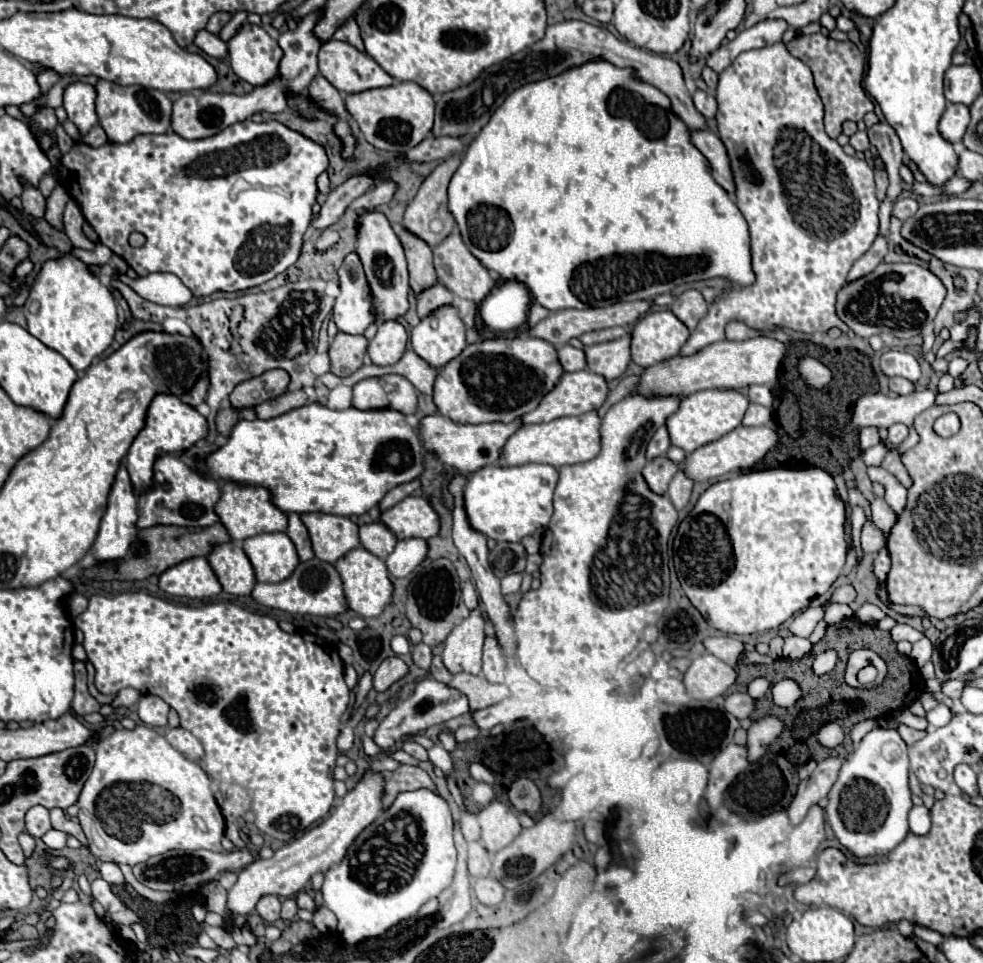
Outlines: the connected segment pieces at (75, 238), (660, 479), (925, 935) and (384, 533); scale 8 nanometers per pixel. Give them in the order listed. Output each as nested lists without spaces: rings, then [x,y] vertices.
[[[70,200],[66,204],[66,210],[64,210],[64,230],[66,230],[66,236],[70,238],[70,242],[74,246],[84,248],[84,250],[94,250],[96,244],[84,236],[82,224],[84,224],[82,210],[80,210],[80,206],[74,200]]]
[[[660,456],[644,466],[642,476],[652,492],[664,496],[668,492],[668,484],[670,484],[672,476],[676,474],[676,470],[678,470],[676,464],[672,464],[666,456]]]
[[[914,926],[914,932],[916,932],[916,936],[918,936],[918,938],[922,938],[922,940],[926,940],[926,942],[934,944],[934,946],[938,946],[938,942],[942,942],[942,936],[940,936],[938,932],[930,930],[930,928],[924,928],[924,926]]]
[[[372,522],[360,526],[360,542],[368,552],[386,560],[398,540],[382,522]]]

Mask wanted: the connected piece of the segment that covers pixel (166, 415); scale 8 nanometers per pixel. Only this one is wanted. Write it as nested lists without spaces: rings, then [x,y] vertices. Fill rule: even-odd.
[[[158,394],[146,414],[146,426],[144,430],[136,436],[132,442],[128,456],[126,456],[126,468],[132,480],[134,494],[144,494],[152,488],[152,478],[154,478],[154,462],[162,454],[180,454],[194,446],[198,440],[208,436],[208,424],[206,418],[200,416],[194,408],[182,404],[180,398],[168,396],[168,394]]]

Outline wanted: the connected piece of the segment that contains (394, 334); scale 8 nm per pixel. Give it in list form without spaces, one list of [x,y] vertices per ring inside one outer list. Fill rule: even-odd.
[[[384,322],[378,334],[368,342],[368,356],[378,366],[396,364],[406,350],[408,334],[400,322]]]

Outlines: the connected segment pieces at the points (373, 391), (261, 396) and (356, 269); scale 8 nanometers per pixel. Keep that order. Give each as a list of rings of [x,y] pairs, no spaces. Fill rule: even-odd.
[[[380,376],[366,378],[354,386],[352,406],[358,410],[374,408],[392,408],[402,414],[416,412],[416,388],[404,376]]]
[[[268,370],[258,378],[250,378],[238,384],[230,394],[230,404],[236,410],[254,408],[264,400],[272,400],[284,394],[288,388],[288,382],[290,382],[290,376],[284,370]]]
[[[348,254],[338,270],[340,276],[340,296],[334,302],[332,320],[344,334],[364,334],[364,330],[374,322],[370,286],[366,282],[360,258]]]

